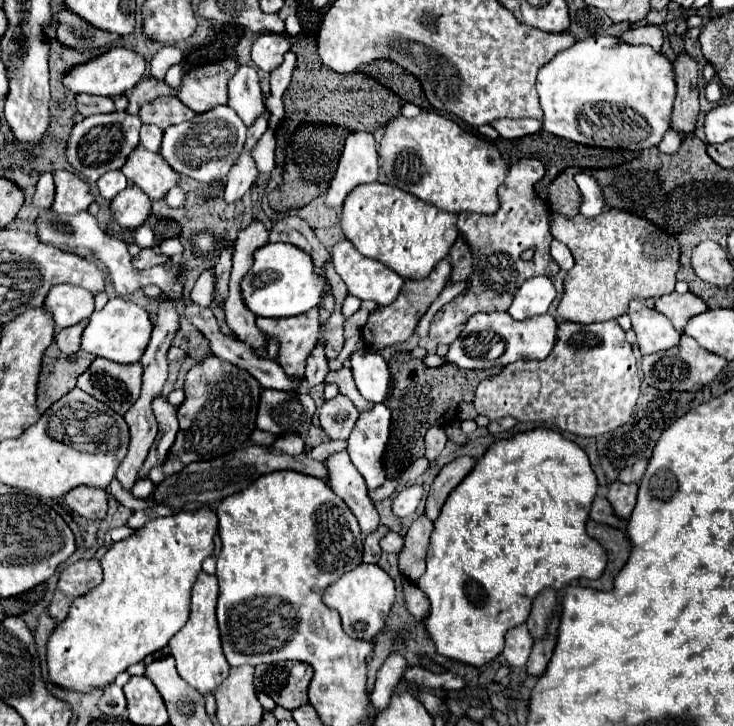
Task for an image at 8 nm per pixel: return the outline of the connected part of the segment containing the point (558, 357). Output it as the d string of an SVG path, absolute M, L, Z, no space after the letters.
M616 320L596 324L562 322L558 326L558 342L548 358L514 362L514 366L506 366L500 374L482 380L476 388L474 408L478 410L478 414L488 416L490 420L514 416L520 422L554 424L578 436L600 436L630 420L638 392L640 378L636 358L632 354L632 346L624 338L624 330L618 326Z

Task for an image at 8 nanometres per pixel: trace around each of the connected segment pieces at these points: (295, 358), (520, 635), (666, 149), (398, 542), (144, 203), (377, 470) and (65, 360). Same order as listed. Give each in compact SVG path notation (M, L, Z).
M318 310L286 318L256 318L258 328L279 340L278 363L294 377L304 376L306 356L318 338Z
M522 624L522 626L516 626L514 630L508 630L502 656L508 662L508 666L522 668L522 666L526 666L526 662L530 658L532 646L534 646L534 640L530 638L526 624Z
M668 130L666 134L664 134L664 138L662 138L662 142L658 144L658 148L664 152L664 154L676 154L678 152L678 148L682 146L682 142L686 140L686 136L692 136L694 132L686 132L686 134L682 134L682 132L678 132L678 130Z
M388 532L382 540L380 540L380 548L384 552L392 552L392 554L400 554L404 548L404 538L396 532Z
M132 184L112 200L110 208L112 208L112 214L120 226L138 228L150 216L152 200L138 186Z
M374 404L370 412L362 412L347 442L348 456L366 480L368 490L376 490L386 482L384 452L390 440L390 410Z
M48 348L42 358L42 372L38 380L38 410L44 412L64 394L68 394L74 386L78 376L92 364L94 356L80 350L74 356L60 356L52 360L52 348Z

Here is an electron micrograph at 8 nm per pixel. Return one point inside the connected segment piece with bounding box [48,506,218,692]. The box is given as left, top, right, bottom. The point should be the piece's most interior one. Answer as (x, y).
(144, 600)

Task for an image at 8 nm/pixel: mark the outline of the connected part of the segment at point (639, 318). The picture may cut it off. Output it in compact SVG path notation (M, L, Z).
M632 300L628 308L632 320L632 330L638 338L638 348L642 354L662 352L678 344L680 332L674 330L672 322L654 308L648 308L642 300Z

